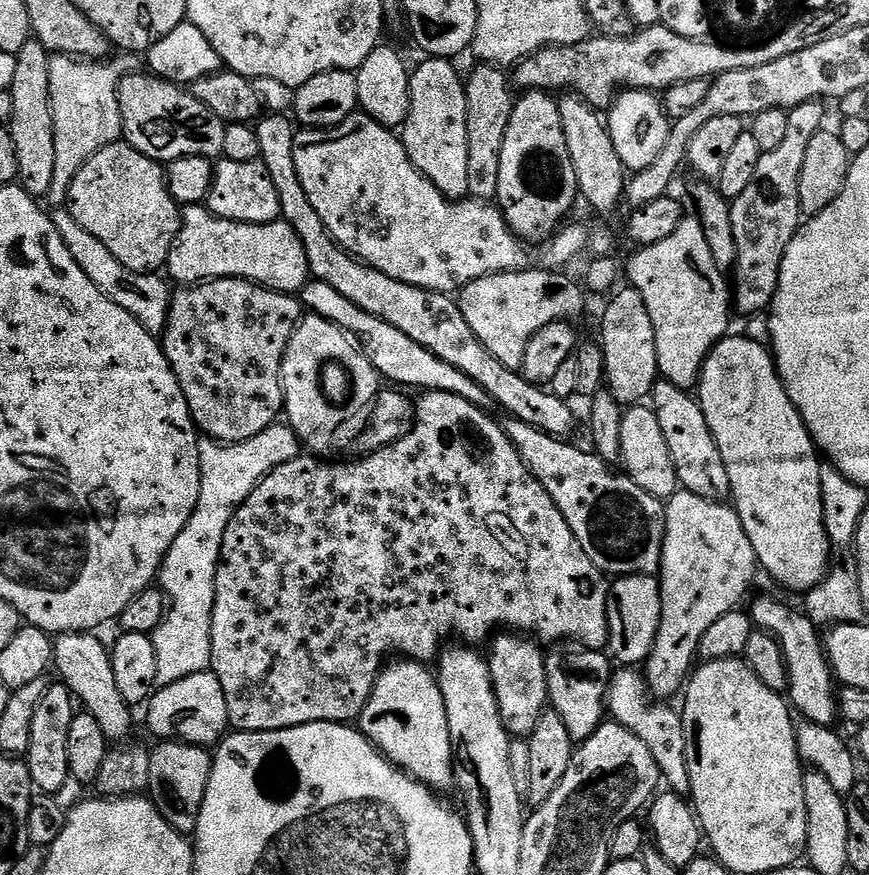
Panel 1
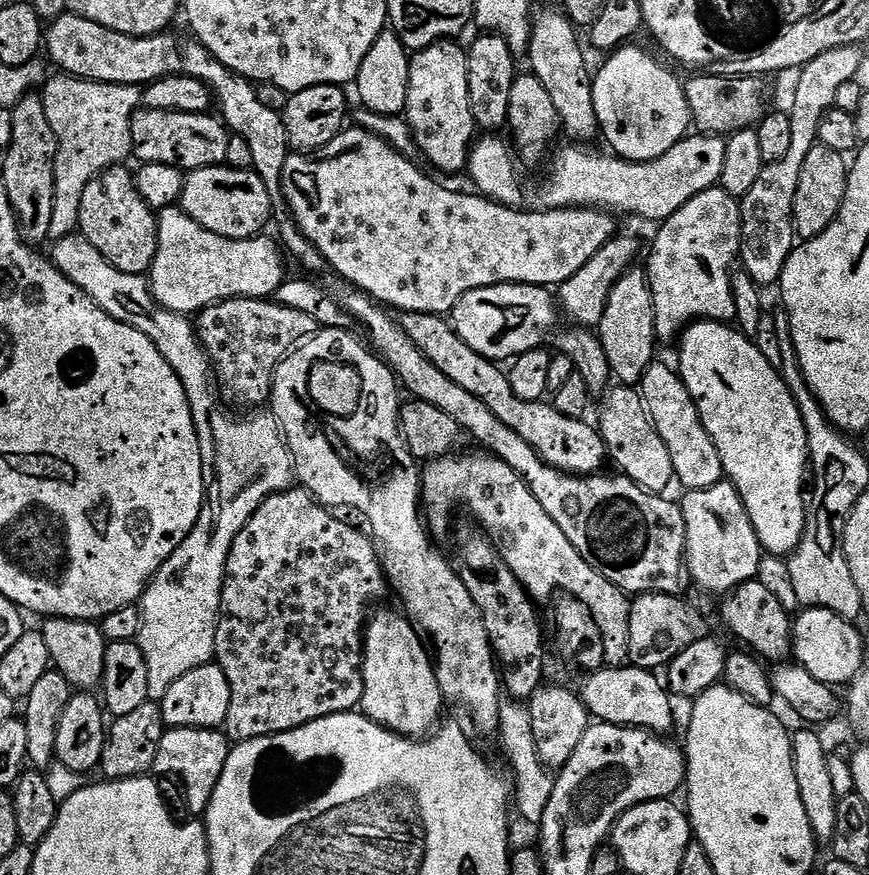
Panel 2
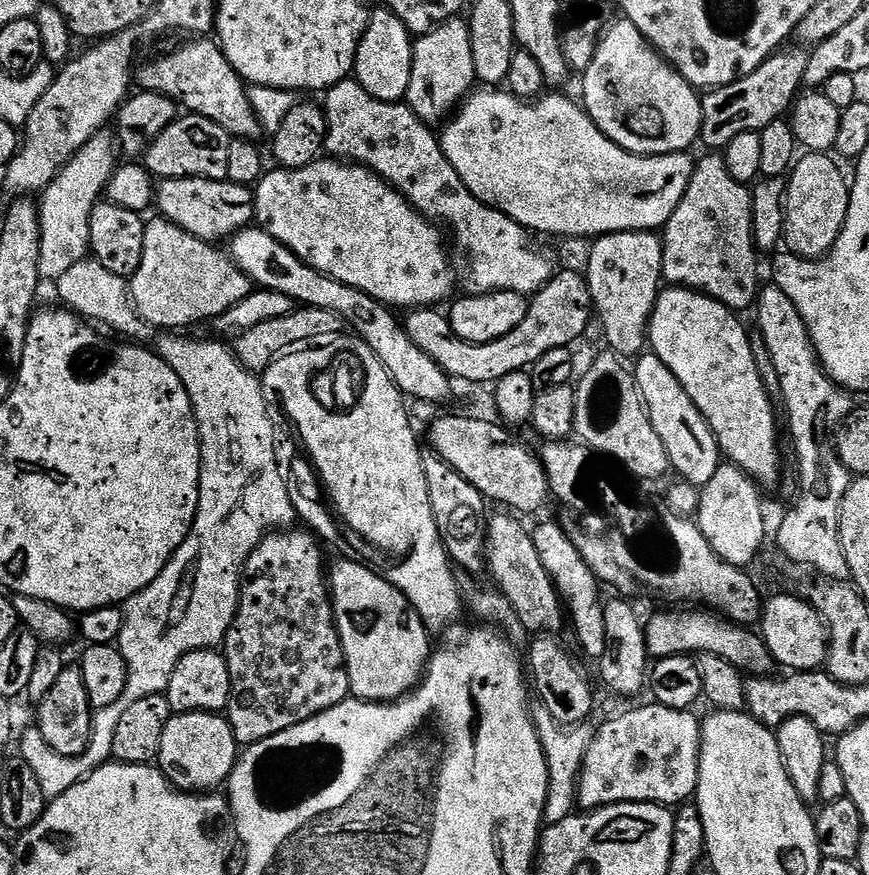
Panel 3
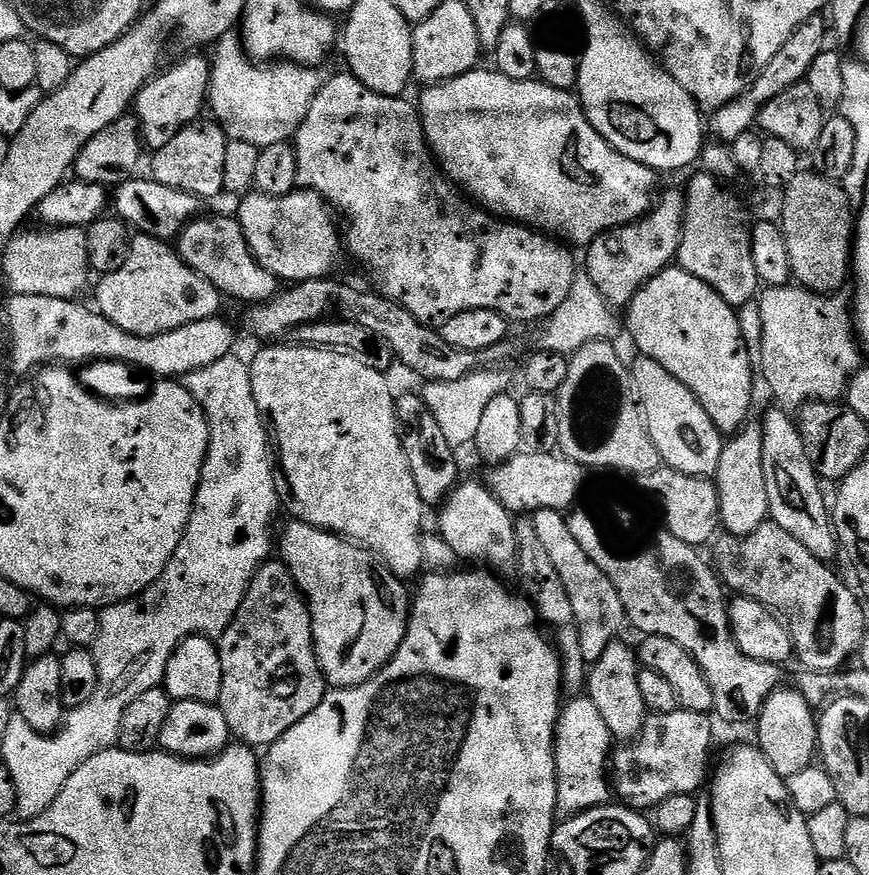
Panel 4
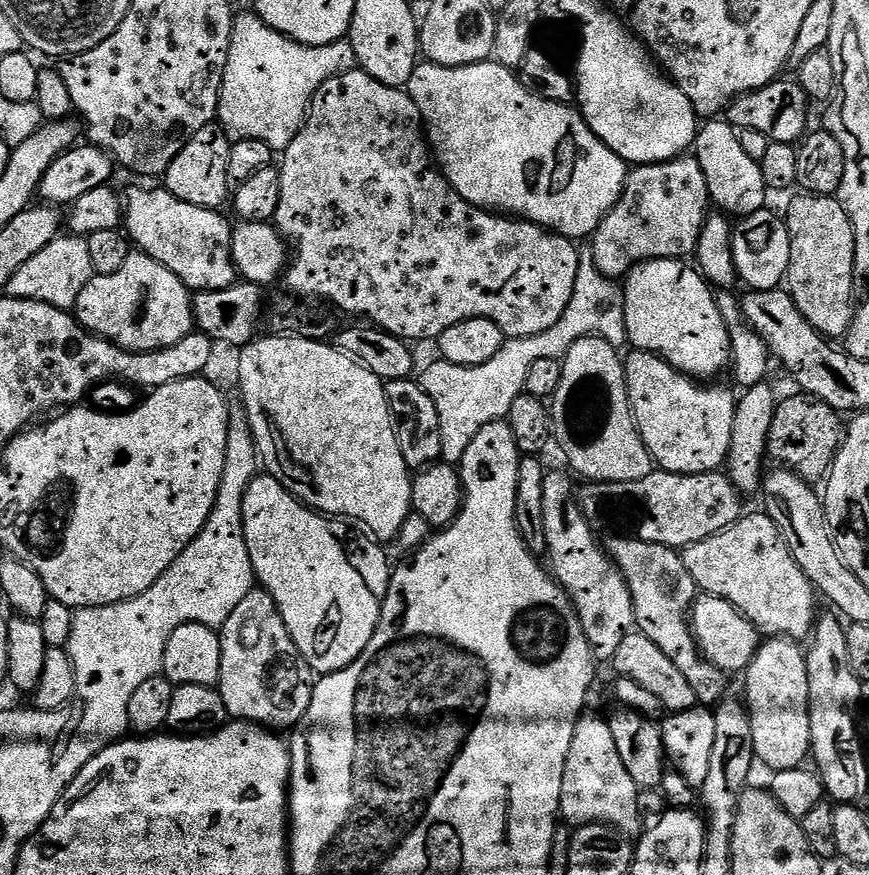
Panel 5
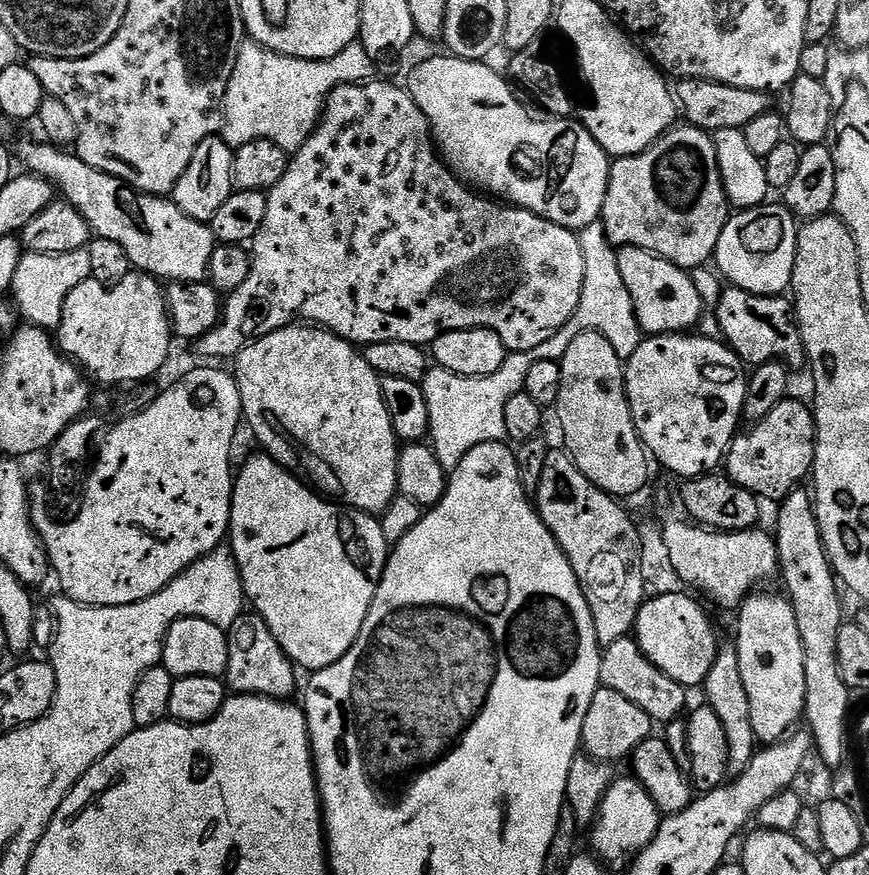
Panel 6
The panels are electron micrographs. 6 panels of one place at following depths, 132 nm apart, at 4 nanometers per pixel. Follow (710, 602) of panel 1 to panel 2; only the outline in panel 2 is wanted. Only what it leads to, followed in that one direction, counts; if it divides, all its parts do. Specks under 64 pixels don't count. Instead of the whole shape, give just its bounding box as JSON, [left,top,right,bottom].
[680,482,762,594]

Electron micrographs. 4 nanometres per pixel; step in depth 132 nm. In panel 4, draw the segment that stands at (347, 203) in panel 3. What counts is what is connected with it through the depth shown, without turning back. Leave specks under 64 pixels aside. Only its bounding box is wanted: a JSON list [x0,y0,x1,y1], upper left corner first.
[238,188,342,282]

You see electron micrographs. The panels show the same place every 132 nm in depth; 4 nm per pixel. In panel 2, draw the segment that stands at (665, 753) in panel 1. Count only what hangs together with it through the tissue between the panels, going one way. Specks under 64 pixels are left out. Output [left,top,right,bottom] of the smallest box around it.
[578,666,672,734]

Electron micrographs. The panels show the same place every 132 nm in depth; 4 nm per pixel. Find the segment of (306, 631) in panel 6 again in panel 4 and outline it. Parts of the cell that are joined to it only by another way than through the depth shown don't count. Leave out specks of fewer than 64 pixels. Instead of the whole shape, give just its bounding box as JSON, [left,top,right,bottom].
[279,518,408,689]

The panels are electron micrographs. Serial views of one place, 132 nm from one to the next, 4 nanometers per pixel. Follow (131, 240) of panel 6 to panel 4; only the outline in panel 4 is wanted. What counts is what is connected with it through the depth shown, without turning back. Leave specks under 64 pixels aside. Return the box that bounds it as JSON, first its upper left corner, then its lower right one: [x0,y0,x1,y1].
[178,215,281,305]

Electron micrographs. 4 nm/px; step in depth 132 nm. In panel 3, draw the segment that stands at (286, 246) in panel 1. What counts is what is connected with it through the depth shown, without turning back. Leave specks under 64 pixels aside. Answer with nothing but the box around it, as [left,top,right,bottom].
[130,218,254,330]

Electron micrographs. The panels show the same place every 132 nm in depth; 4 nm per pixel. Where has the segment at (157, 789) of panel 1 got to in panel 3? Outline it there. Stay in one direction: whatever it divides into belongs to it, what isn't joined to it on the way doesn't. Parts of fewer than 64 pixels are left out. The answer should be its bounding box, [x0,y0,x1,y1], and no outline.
[158,712,238,794]

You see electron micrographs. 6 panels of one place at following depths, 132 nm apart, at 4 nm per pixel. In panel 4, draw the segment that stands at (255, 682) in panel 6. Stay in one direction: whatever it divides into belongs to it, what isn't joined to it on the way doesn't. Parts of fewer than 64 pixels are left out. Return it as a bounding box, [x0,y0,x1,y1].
[218,558,330,750]

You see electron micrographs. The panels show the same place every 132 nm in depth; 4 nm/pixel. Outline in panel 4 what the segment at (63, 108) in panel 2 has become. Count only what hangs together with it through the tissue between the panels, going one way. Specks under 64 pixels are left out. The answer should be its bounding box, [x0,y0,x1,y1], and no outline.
[2,226,88,298]

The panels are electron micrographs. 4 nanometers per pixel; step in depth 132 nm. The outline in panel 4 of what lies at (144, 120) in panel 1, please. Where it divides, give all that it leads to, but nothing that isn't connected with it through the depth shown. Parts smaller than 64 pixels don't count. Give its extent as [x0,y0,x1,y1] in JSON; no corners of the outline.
[151,118,229,198]

